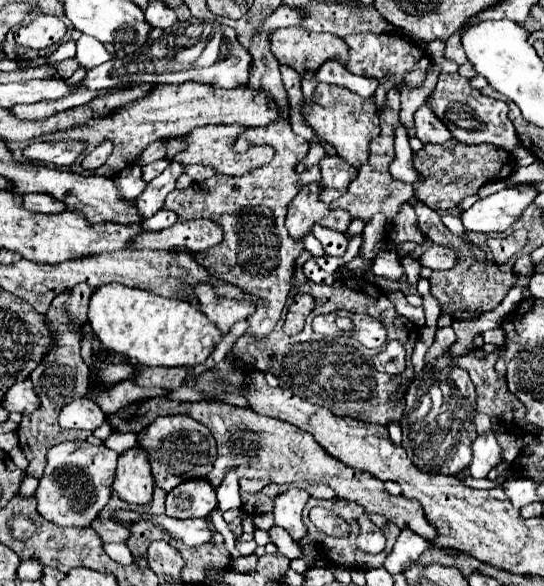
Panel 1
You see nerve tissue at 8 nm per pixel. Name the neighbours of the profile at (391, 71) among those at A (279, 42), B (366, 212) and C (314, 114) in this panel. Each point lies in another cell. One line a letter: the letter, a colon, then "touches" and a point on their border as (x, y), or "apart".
A: touches (347, 49)
B: touches (386, 99)
C: touches (375, 104)

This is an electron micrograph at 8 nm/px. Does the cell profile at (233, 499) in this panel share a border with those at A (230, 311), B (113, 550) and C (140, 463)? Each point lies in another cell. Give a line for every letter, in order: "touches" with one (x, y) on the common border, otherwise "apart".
A: apart
B: apart
C: apart

